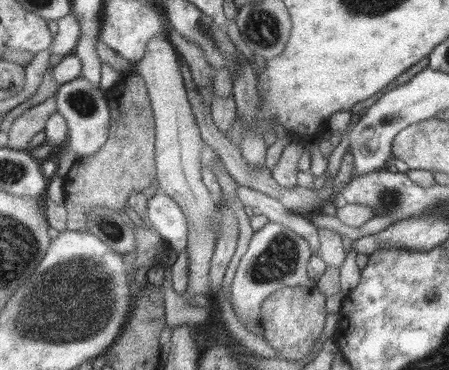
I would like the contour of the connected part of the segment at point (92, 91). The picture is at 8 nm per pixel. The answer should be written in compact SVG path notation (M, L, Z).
M83 75L62 84L55 93L57 99L56 112L64 116L68 126L67 144L78 154L79 158L91 156L100 149L109 136L111 109L106 93L93 86Z

